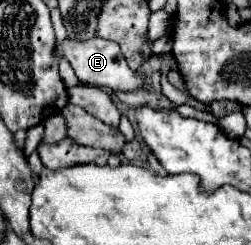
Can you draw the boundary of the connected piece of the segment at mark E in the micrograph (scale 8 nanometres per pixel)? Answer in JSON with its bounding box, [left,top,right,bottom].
[55,38,145,90]

